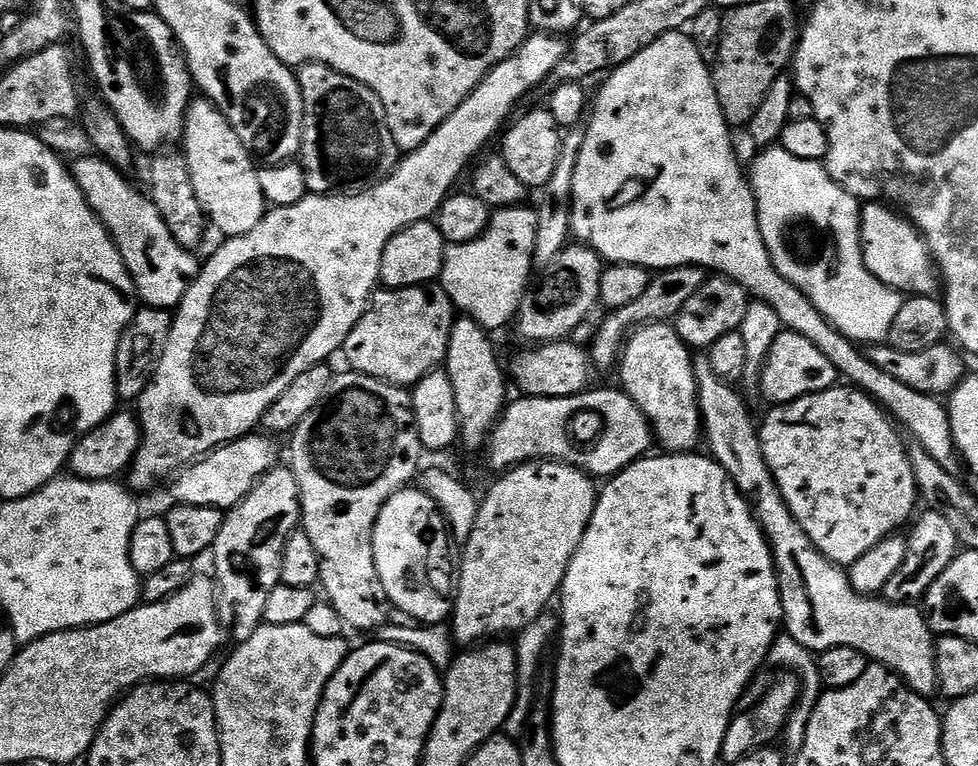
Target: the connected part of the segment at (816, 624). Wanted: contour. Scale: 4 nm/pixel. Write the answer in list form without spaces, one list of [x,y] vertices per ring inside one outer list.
[[[700,354],[694,360],[696,375],[696,401],[700,407],[700,422],[703,435],[706,437],[706,448],[713,460],[717,460],[726,470],[726,474],[736,483],[736,488],[744,496],[748,508],[752,511],[764,537],[772,547],[772,561],[776,564],[776,577],[780,587],[780,610],[782,624],[786,632],[797,640],[802,647],[819,654],[834,646],[854,646],[862,650],[869,661],[882,664],[895,672],[910,690],[919,696],[935,697],[938,692],[938,674],[936,673],[936,646],[934,633],[928,626],[925,613],[912,604],[889,604],[883,598],[862,596],[855,592],[848,581],[847,571],[843,567],[831,564],[830,561],[810,542],[806,530],[798,526],[798,518],[790,514],[790,506],[786,506],[786,498],[776,485],[776,479],[770,474],[770,466],[766,466],[766,458],[762,454],[760,433],[757,421],[752,421],[744,400],[735,392],[729,381],[714,374],[714,366],[710,366],[707,355]]]

